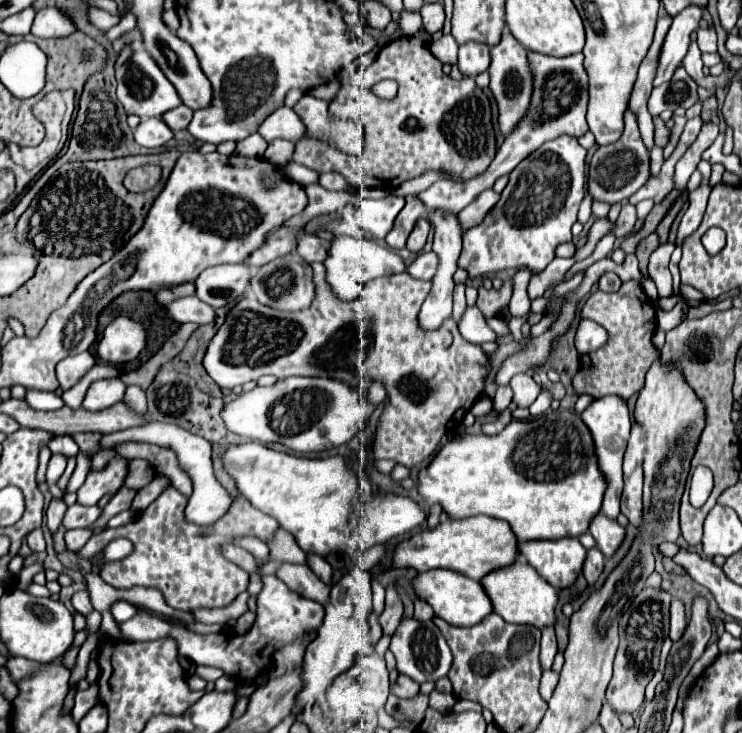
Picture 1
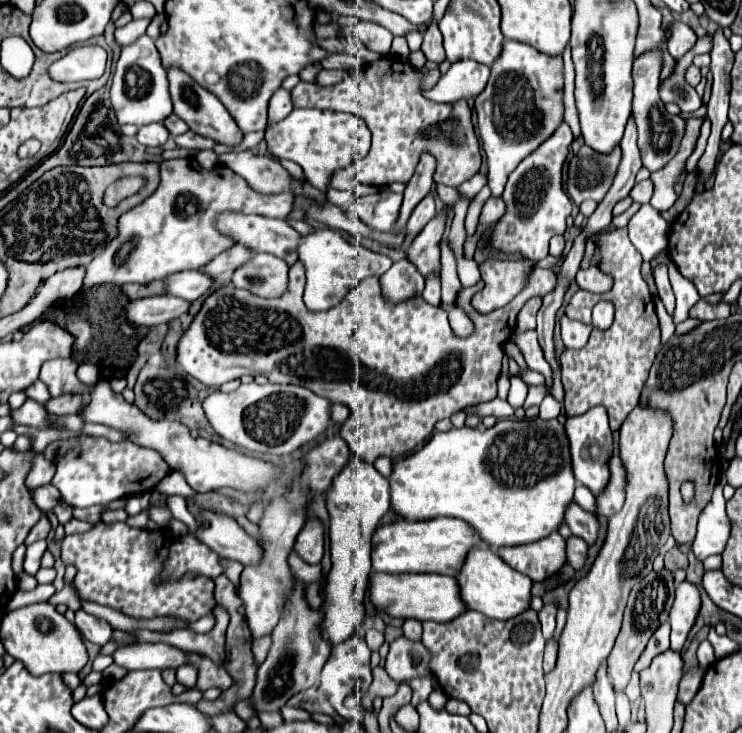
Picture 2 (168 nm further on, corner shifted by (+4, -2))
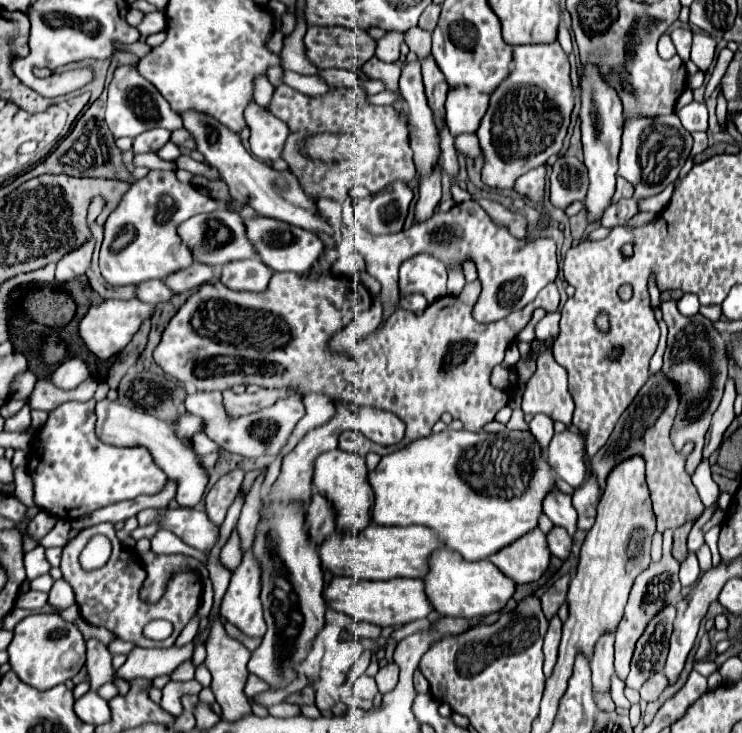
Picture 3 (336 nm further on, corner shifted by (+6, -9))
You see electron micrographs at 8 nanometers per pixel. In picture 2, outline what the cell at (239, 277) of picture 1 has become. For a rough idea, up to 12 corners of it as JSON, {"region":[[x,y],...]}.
{"region":[[201,271],[165,277],[165,293],[195,301],[213,291]]}

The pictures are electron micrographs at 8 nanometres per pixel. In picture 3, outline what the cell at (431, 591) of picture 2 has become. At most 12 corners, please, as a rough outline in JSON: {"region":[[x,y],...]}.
{"region":[[335,576],[327,604],[391,628],[427,618],[419,578]]}

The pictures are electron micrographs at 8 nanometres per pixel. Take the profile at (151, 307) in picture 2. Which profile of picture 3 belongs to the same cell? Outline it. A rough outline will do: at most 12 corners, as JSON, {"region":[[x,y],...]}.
{"region":[[105,300],[89,308],[79,336],[107,360],[131,342],[155,306]]}

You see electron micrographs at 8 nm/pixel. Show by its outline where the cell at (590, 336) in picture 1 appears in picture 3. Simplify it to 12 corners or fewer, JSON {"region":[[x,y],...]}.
{"region":[[559,312],[547,314],[537,326],[539,340],[559,336]]}

